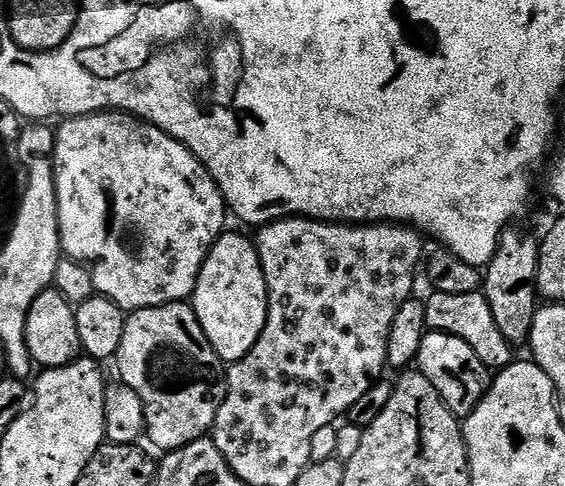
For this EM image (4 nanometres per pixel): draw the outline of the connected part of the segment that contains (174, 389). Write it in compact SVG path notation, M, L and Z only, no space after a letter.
M187 302L167 303L161 307L151 307L150 309L131 312L131 314L129 314L124 320L122 345L116 354L114 366L120 370L119 378L126 384L126 386L130 389L134 389L134 393L138 393L138 397L142 397L147 442L150 441L154 446L161 447L161 452L167 453L170 451L177 451L186 445L190 445L190 441L198 441L199 439L205 438L205 436L211 432L214 421L216 420L218 409L224 400L224 392L226 390L226 364L218 357L218 353L214 353L214 349L210 345L210 341L202 329L202 325L198 321L195 311L192 310Z

